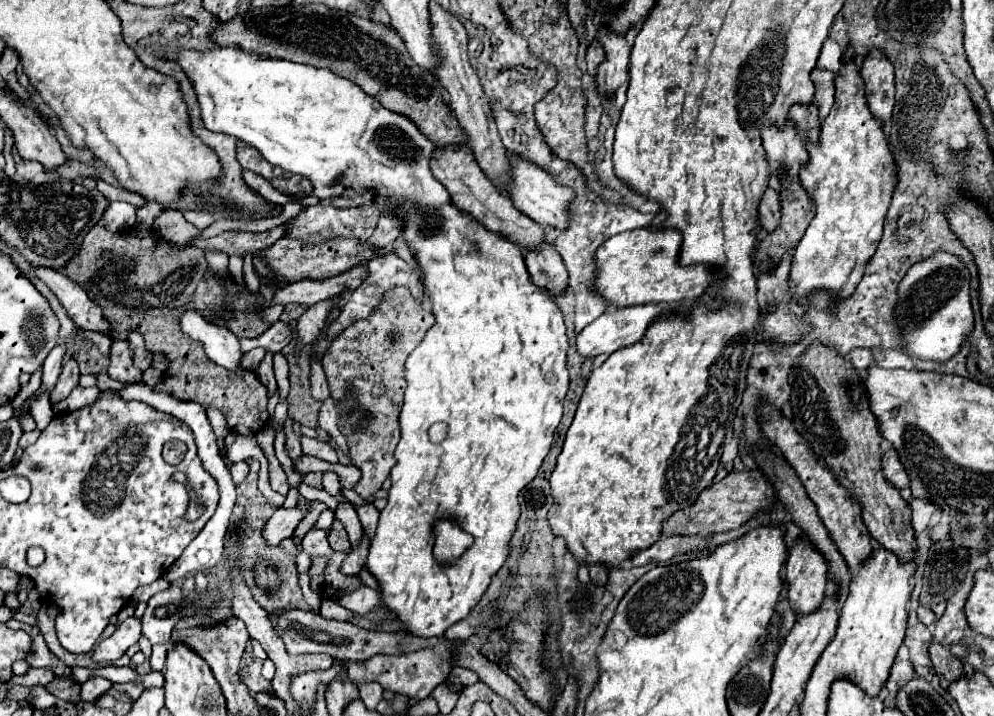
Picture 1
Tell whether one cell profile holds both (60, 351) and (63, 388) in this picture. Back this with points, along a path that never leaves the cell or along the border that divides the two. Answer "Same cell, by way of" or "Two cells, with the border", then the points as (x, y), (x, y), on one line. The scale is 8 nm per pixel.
Two cells, with the border (49, 393), (53, 390), (54, 384), (57, 384), (64, 360), (70, 354)

